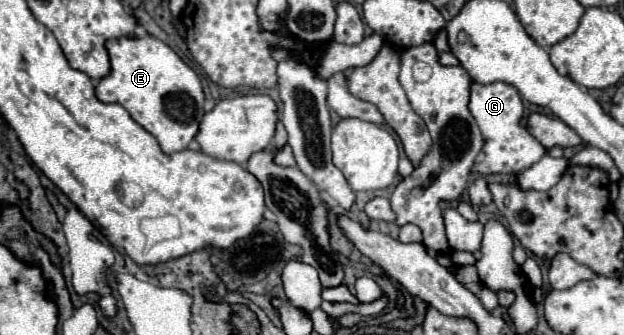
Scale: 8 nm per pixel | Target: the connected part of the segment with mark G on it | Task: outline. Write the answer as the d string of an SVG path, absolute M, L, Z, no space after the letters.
M492 82L492 84L472 84L470 88L470 112L476 118L482 136L486 140L486 146L482 148L482 154L476 156L474 170L482 176L488 174L520 174L522 170L530 168L536 164L544 154L546 148L530 136L530 132L522 126L522 116L524 116L524 106L520 100L520 94L514 86L506 82Z

